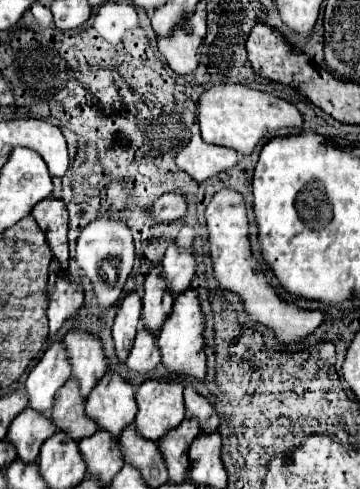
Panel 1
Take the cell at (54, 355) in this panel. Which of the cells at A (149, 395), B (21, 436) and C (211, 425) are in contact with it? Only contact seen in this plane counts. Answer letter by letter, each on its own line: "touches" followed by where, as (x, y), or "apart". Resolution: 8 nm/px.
A: apart
B: touches (38, 412)
C: apart

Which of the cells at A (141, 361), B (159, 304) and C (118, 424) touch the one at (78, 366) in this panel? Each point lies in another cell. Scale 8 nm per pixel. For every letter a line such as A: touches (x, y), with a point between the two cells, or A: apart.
A: apart
B: apart
C: touches (96, 384)

